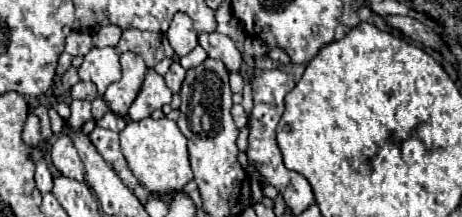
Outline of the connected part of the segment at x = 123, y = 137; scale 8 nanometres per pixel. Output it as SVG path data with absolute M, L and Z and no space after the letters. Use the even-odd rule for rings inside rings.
M146 117L142 121L126 123L124 131L120 131L120 147L134 177L154 195L180 191L192 179L186 137L182 135L182 131L178 131L176 121L168 117Z

